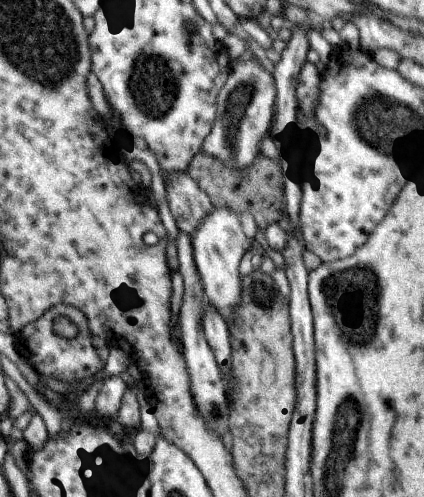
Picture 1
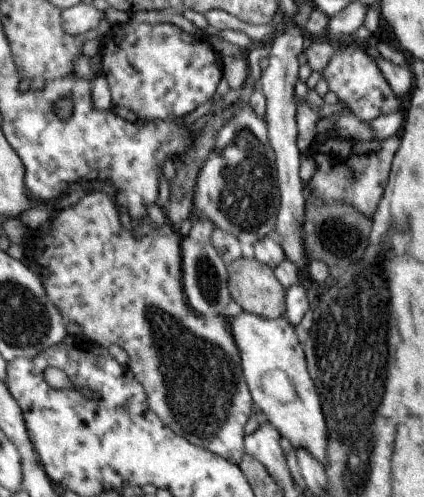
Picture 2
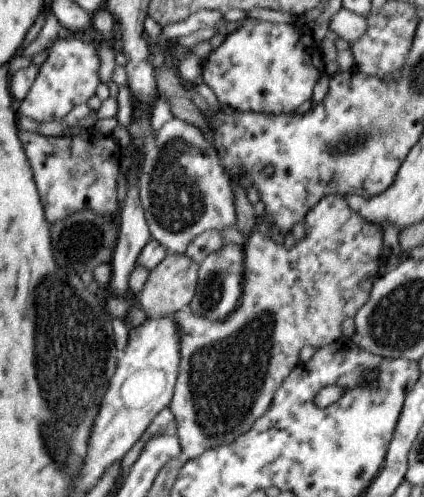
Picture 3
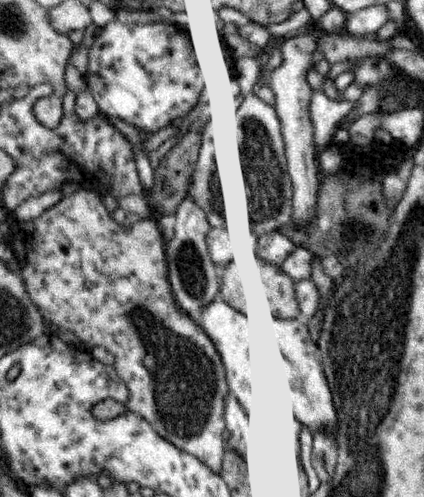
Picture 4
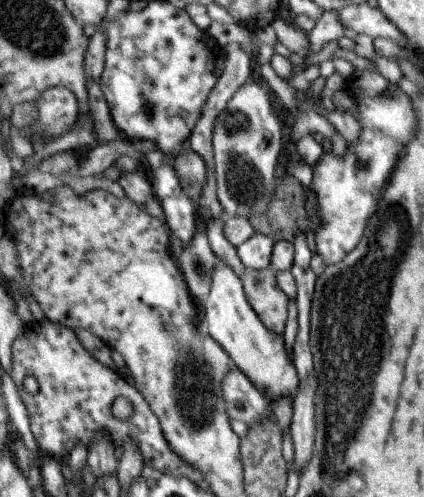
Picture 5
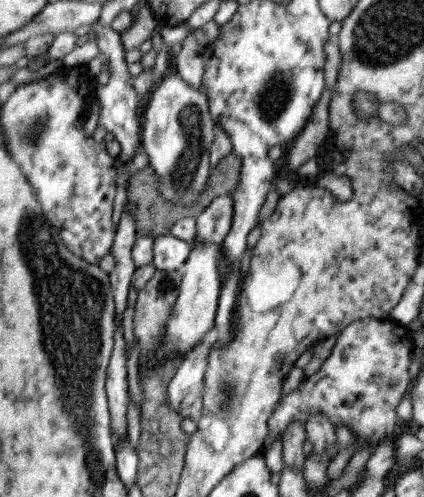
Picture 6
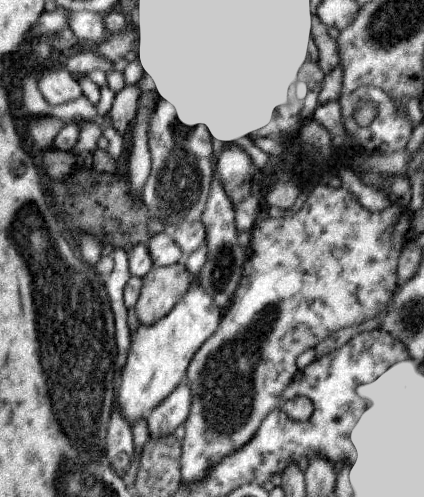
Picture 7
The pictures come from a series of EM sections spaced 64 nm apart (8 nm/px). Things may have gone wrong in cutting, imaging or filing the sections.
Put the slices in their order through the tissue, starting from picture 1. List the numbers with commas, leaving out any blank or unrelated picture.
1, 6, 5, 7, 4, 2, 3

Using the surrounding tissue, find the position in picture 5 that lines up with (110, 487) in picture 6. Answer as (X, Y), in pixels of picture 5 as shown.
(313, 487)

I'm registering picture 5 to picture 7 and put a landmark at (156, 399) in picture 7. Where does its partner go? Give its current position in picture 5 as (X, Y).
(267, 399)

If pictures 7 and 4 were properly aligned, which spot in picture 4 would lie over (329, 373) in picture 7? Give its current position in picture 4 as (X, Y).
(77, 375)

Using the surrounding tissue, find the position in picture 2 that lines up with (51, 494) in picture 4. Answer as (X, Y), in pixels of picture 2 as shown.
(79, 491)

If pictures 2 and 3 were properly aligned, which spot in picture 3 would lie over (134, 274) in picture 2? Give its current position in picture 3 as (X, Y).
(289, 274)

